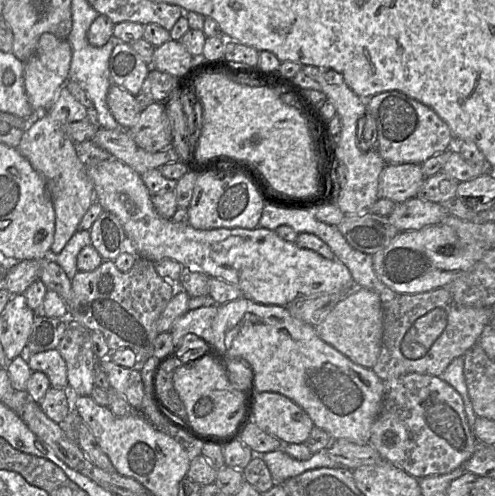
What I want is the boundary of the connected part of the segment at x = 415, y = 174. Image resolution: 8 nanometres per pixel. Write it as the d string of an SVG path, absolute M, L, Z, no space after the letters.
M387 163L379 176L379 198L401 203L416 197L425 178L419 164Z

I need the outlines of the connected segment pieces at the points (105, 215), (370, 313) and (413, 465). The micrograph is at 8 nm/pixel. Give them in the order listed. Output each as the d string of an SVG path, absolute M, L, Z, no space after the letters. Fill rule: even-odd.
M103 211L90 229L91 245L103 261L112 260L127 248L127 237L120 220L112 213Z
M355 284L325 318L315 326L318 336L349 357L354 363L372 369L382 346L383 313L380 294Z
M409 373L383 383L382 406L371 427L368 442L379 452L382 459L421 479L450 473L463 466L474 454L479 441L468 424L463 399L451 385L438 376L420 373Z

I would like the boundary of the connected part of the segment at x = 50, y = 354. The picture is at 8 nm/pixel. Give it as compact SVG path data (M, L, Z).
M58 349L26 354L30 369L41 371L50 380L51 387L68 389L67 366Z

